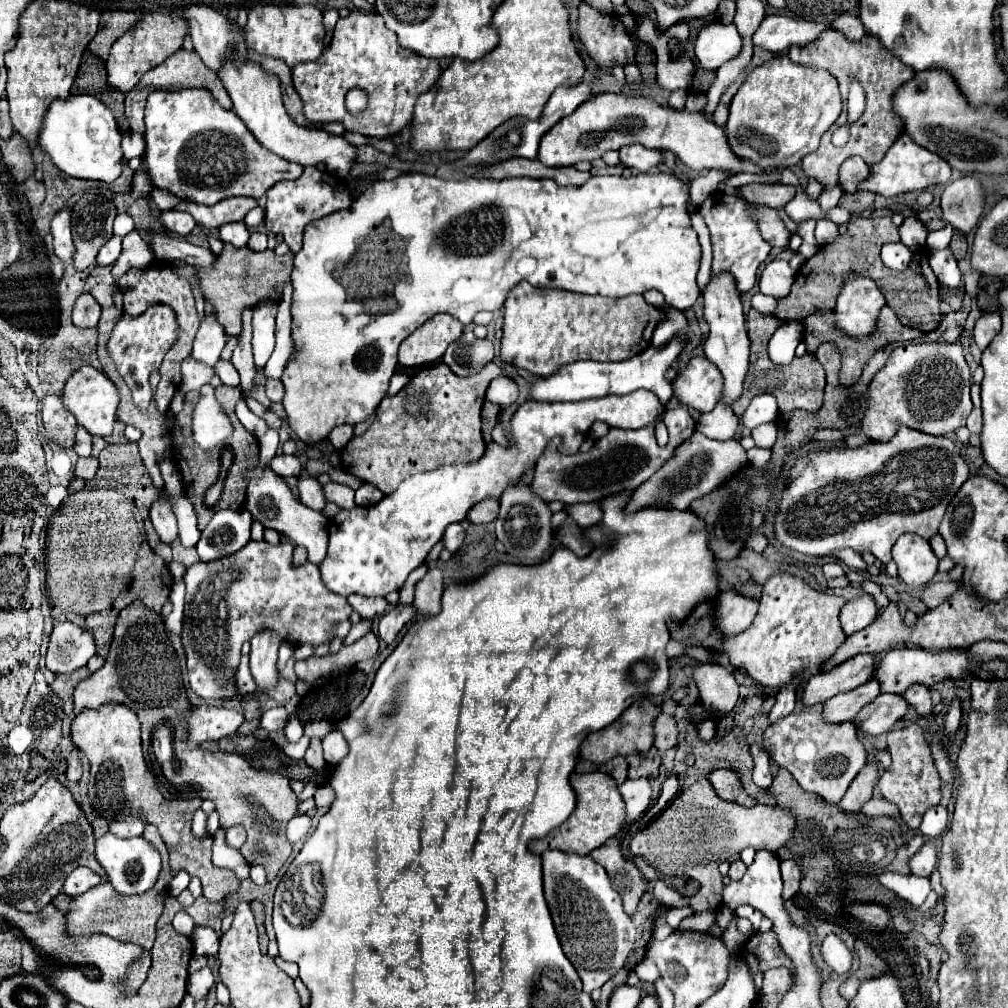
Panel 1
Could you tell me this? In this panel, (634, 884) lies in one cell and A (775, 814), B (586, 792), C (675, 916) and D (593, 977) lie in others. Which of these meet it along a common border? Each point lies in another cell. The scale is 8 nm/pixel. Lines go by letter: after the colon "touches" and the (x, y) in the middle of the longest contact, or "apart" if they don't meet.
A: touches (632, 862)
B: touches (604, 843)
C: apart
D: touches (610, 882)

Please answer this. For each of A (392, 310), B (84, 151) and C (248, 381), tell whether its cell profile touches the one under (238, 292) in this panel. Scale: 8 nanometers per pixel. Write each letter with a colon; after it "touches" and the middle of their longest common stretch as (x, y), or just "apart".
A: touches (291, 268)
B: apart
C: touches (241, 320)

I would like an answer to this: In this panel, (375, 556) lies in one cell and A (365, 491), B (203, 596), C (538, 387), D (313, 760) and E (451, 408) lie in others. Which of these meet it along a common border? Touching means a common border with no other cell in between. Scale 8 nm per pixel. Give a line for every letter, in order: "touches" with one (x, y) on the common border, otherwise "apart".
A: touches (370, 505)
B: touches (327, 586)
C: touches (603, 397)
D: apart
E: touches (435, 468)

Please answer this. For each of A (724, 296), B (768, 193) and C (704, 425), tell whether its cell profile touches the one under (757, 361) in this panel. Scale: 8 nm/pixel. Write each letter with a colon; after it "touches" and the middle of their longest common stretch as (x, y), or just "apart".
A: touches (748, 361)
B: apart
C: touches (733, 410)

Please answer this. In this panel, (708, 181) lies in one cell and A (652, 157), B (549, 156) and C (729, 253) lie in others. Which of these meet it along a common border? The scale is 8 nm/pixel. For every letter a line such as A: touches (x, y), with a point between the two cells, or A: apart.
A: apart
B: touches (719, 169)
C: touches (708, 197)

